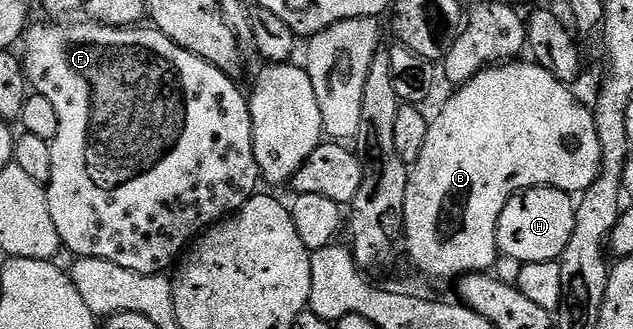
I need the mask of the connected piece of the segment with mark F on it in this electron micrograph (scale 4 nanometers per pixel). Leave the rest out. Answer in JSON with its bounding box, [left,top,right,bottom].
[20,22,260,274]

